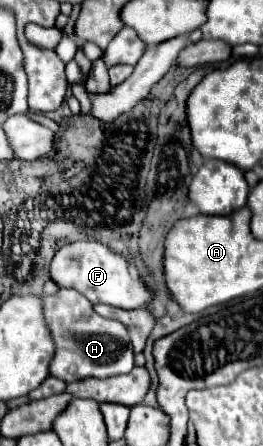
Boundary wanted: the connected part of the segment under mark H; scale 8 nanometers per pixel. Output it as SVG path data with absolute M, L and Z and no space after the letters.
M59 288L51 296L43 296L43 316L55 342L55 356L51 360L51 376L65 382L83 378L109 378L127 374L133 368L133 348L129 344L127 328L117 320L101 318L93 312L91 302L79 292Z

